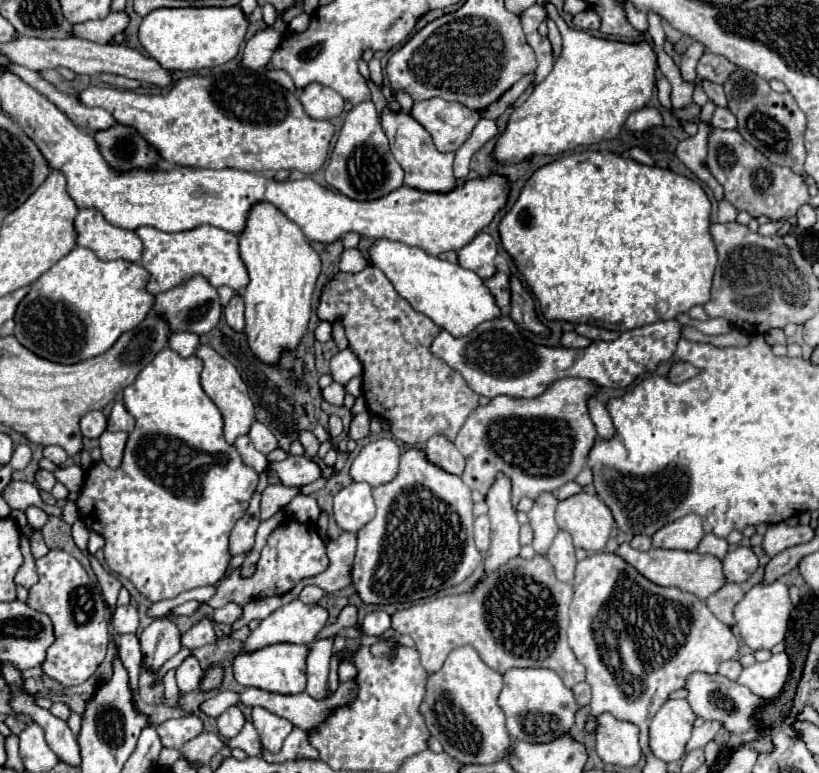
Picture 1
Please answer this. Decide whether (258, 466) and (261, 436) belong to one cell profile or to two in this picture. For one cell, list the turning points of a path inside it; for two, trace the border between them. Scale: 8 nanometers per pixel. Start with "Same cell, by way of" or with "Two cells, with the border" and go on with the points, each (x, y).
Two cells, with the border (248, 434), (248, 437), (252, 440), (254, 447), (258, 451), (260, 451), (260, 453), (264, 453), (264, 455), (267, 455)

